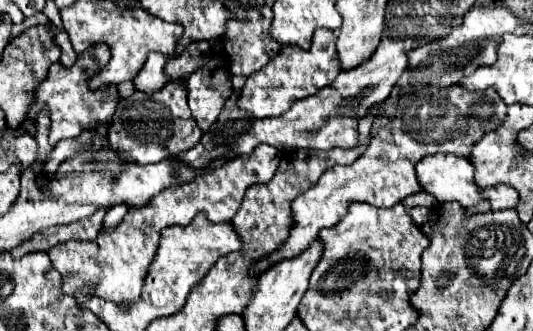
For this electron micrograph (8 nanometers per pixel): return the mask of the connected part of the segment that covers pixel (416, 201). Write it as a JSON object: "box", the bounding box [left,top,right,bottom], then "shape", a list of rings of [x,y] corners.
{"box":[402,192,438,208],"shape":[[[416,192],[416,194],[412,194],[410,198],[404,198],[404,200],[402,200],[402,206],[406,206],[406,208],[414,208],[414,206],[432,208],[434,204],[438,204],[438,202],[434,202],[426,192]]]}

